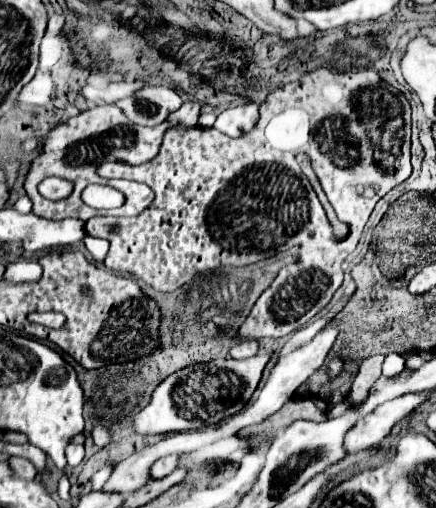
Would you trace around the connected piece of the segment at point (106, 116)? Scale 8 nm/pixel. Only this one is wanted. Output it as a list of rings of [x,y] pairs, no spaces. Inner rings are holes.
[[[184,103],[178,111],[174,111],[164,123],[156,125],[156,127],[142,127],[142,125],[132,125],[132,121],[128,121],[128,117],[124,117],[122,109],[118,109],[116,105],[100,105],[100,107],[90,107],[88,111],[68,119],[66,123],[56,125],[48,137],[44,139],[42,151],[40,155],[32,161],[26,181],[24,181],[24,189],[30,197],[30,201],[34,203],[32,213],[44,219],[66,219],[66,217],[76,217],[76,215],[84,215],[86,211],[90,213],[92,207],[84,205],[84,201],[80,199],[80,193],[86,185],[90,183],[102,183],[102,185],[110,185],[118,191],[124,193],[126,203],[120,209],[146,209],[154,197],[152,189],[148,189],[148,185],[144,183],[132,183],[132,181],[110,181],[110,179],[102,179],[96,169],[102,161],[122,161],[122,163],[146,163],[152,157],[156,157],[158,149],[160,149],[160,141],[164,137],[164,133],[172,127],[172,125],[186,125],[192,127],[198,123],[198,115],[200,115],[200,105],[198,103]],[[46,177],[62,177],[66,181],[74,183],[74,191],[60,199],[60,201],[50,201],[46,197],[42,197],[38,193],[38,183]]]

